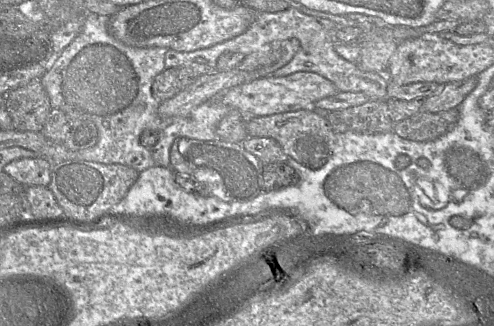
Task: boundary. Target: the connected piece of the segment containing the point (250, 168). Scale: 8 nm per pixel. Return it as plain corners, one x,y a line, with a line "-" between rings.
178,138
170,148
170,168
175,173
206,184
210,196
225,202
251,200
262,192
263,163
247,152
242,144

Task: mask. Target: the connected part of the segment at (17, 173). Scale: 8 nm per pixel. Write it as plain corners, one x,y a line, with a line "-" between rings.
21,158
8,163
3,171
24,187
48,187
52,164
45,158

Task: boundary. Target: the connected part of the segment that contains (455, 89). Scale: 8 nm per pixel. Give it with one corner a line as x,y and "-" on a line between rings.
476,76
447,83
441,86
438,92
423,99
422,111
438,113
458,108
476,85

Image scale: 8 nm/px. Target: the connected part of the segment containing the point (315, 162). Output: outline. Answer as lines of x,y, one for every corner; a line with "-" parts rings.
302,109
261,117
247,117
246,132
248,137
274,139
287,156
311,169
323,167
331,157
335,147
336,132
332,129
328,119
320,116
313,109

